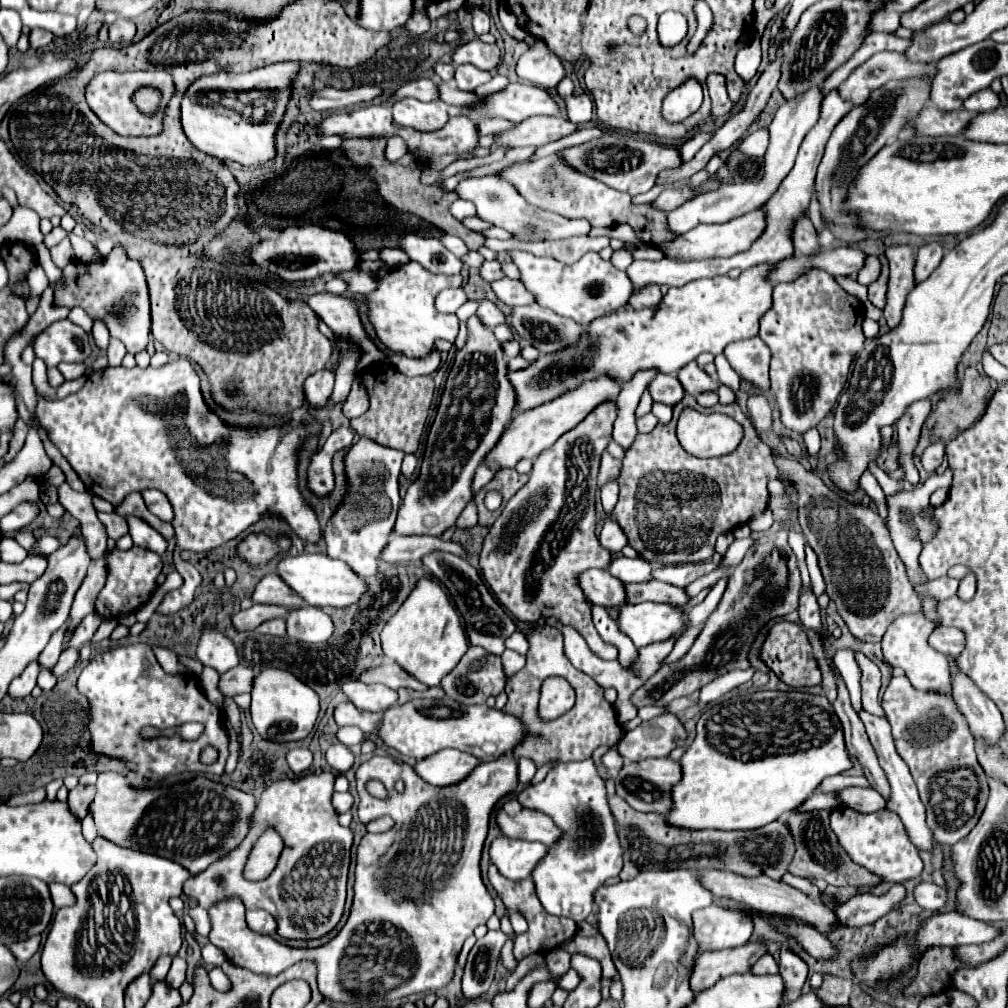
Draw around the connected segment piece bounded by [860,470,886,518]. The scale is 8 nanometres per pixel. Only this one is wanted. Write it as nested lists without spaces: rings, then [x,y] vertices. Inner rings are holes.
[[[866,470],[862,476],[860,476],[860,488],[876,502],[876,506],[878,506],[878,514],[882,516],[882,518],[886,518],[886,506],[884,506],[884,492],[882,492],[882,488],[880,488],[880,484],[876,482],[876,478]]]

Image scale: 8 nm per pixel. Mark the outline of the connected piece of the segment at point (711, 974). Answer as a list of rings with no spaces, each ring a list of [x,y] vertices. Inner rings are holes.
[[[748,942],[732,950],[698,952],[690,972],[690,988],[694,992],[702,992],[714,986],[724,976],[748,972],[748,966],[752,966],[752,962],[756,962],[756,958],[760,958],[762,954],[766,954],[762,942]]]

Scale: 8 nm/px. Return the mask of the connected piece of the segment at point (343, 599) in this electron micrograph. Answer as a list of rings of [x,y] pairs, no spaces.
[[[300,554],[300,556],[284,556],[278,566],[276,566],[278,576],[296,592],[300,598],[310,604],[310,606],[336,606],[344,608],[356,602],[360,594],[366,590],[366,582],[360,580],[348,566],[346,562],[332,560],[326,554]]]

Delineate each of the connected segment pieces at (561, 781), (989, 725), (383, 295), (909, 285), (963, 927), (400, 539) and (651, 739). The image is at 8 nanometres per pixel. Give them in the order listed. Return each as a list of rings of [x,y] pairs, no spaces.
[[[594,758],[560,762],[542,782],[526,786],[516,798],[522,806],[548,814],[562,832],[558,842],[548,848],[546,856],[530,874],[540,904],[548,914],[572,918],[574,922],[586,920],[592,912],[594,890],[622,870],[616,818],[610,810],[606,786],[596,770]]]
[[[946,656],[950,664],[950,678],[952,678],[952,700],[956,708],[968,720],[968,726],[974,736],[982,736],[986,742],[998,742],[1000,734],[1006,730],[1004,720],[996,704],[982,694],[980,688],[958,668],[954,656]]]
[[[408,262],[388,270],[376,278],[376,290],[366,294],[366,316],[376,328],[376,340],[388,352],[402,352],[408,358],[424,358],[432,350],[436,338],[454,342],[458,334],[458,318],[454,314],[440,314],[434,308],[434,298],[444,288],[460,288],[462,276],[430,274],[418,262]]]
[[[888,246],[884,254],[890,262],[890,278],[888,278],[886,306],[882,310],[882,316],[886,318],[890,330],[894,330],[902,320],[906,296],[916,286],[914,278],[916,254],[912,246]]]
[[[944,912],[928,918],[922,928],[918,928],[920,952],[928,946],[964,946],[964,944],[984,944],[998,938],[1002,928],[968,918],[960,912]]]
[[[392,534],[388,538],[386,548],[380,554],[380,560],[384,560],[384,562],[412,562],[412,560],[420,560],[422,556],[426,556],[432,550],[446,550],[446,552],[458,554],[462,558],[466,554],[466,550],[456,542],[444,542],[444,540],[432,538],[432,536]]]
[[[664,712],[648,722],[642,722],[638,728],[626,732],[624,738],[616,744],[618,752],[630,760],[638,762],[644,758],[662,758],[668,756],[674,748],[688,742],[688,732],[676,714]]]

